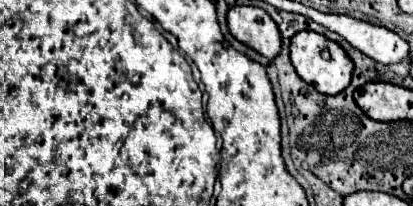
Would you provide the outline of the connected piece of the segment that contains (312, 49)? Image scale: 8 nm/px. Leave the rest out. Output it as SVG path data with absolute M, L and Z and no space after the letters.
M299 32L291 38L291 62L297 70L297 74L307 82L311 84L315 90L319 90L321 94L327 94L327 96L333 96L333 94L339 94L343 92L349 84L351 84L351 78L353 78L353 60L347 56L347 52L333 40L325 38L323 34L317 34L317 32Z

